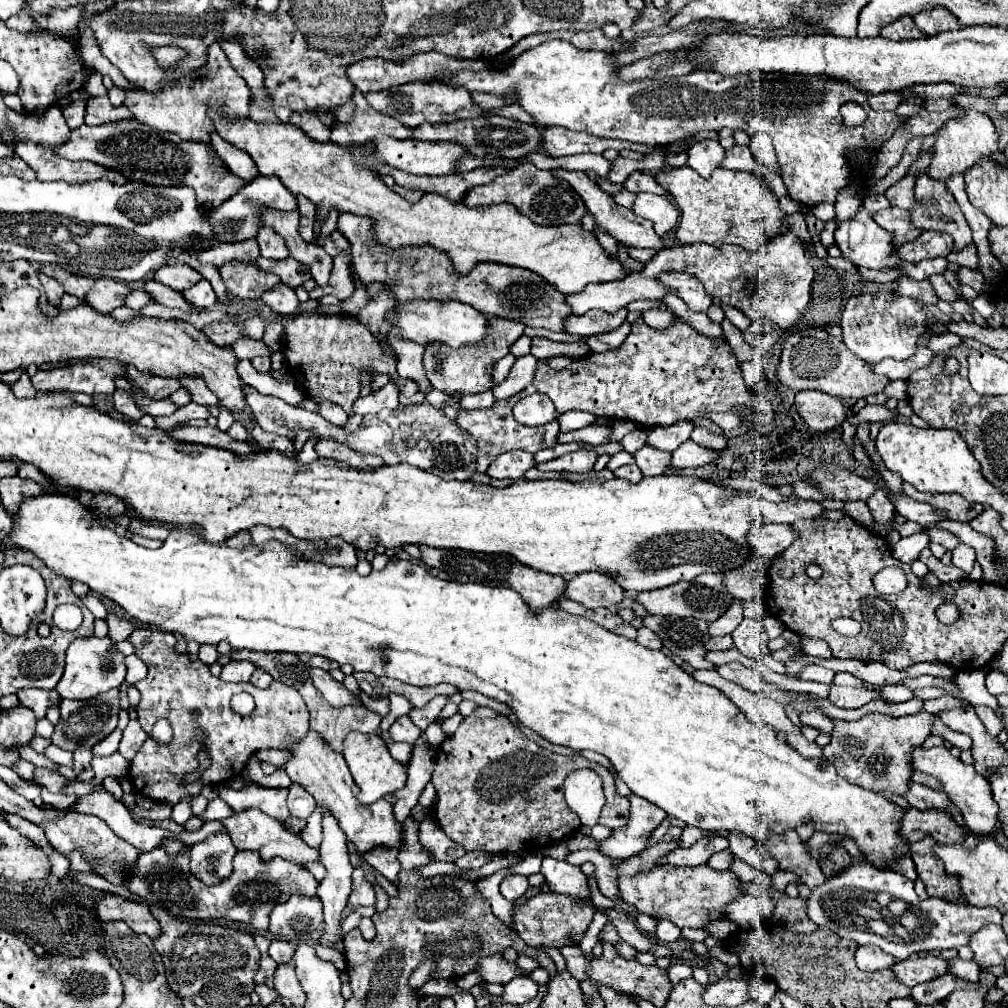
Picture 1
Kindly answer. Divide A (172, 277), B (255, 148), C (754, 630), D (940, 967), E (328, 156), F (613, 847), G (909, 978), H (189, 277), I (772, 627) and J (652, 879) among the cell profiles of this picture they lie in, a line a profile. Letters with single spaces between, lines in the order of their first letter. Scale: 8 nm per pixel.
A H
B E
C
D G
F
I
J

